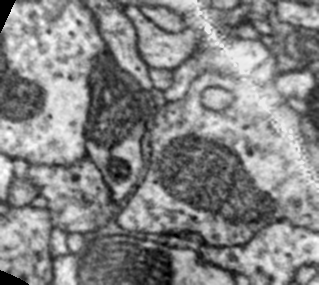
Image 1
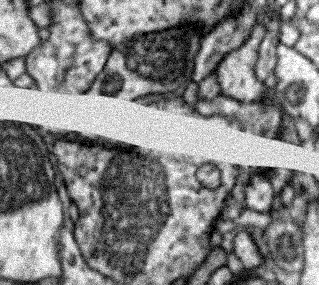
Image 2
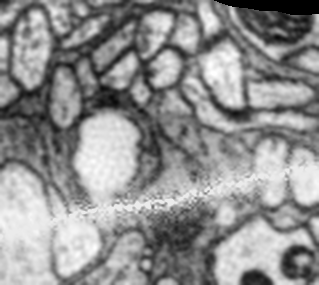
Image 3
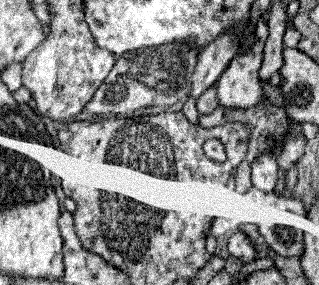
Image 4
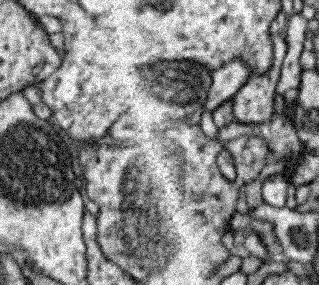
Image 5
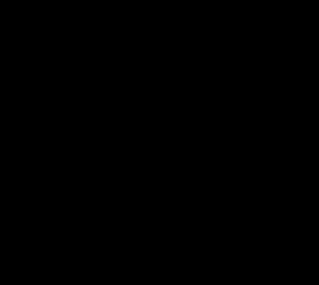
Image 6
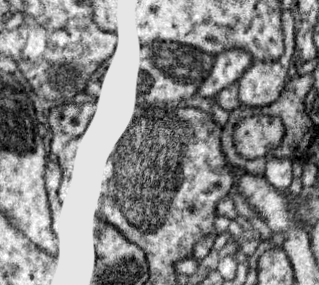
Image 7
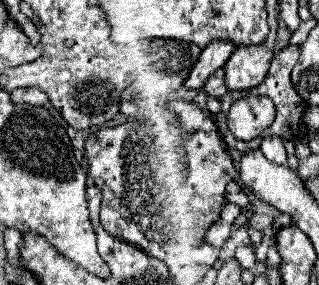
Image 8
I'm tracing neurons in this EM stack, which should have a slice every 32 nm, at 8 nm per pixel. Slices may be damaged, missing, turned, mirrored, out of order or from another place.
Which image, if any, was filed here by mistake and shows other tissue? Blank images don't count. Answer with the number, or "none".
3

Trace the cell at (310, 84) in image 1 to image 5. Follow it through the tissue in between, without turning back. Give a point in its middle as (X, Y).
(253, 243)

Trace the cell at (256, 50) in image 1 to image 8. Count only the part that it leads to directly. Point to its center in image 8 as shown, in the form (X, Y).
(274, 149)

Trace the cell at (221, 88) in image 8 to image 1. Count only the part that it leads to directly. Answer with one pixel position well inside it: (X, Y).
(162, 78)

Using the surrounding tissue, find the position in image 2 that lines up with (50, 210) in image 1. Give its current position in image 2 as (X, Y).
(43, 46)

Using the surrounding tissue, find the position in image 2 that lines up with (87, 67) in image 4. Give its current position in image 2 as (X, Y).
(86, 59)

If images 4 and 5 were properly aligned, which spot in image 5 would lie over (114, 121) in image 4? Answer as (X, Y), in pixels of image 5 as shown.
(135, 149)

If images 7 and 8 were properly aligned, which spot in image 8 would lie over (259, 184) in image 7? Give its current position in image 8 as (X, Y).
(260, 166)

